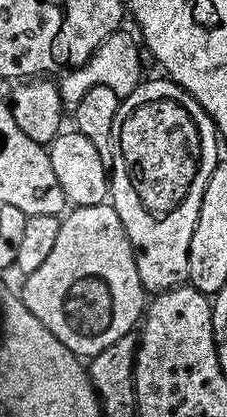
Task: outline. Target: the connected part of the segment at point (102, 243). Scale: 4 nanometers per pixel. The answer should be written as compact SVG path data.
M107 202L68 209L62 215L59 235L49 256L37 267L37 272L26 275L22 281L21 297L25 308L29 308L69 352L83 360L97 356L97 352L109 348L109 344L121 340L121 336L132 333L145 314L145 291L141 276L137 276L135 249L125 232L125 224L121 224L121 216L117 216Z

